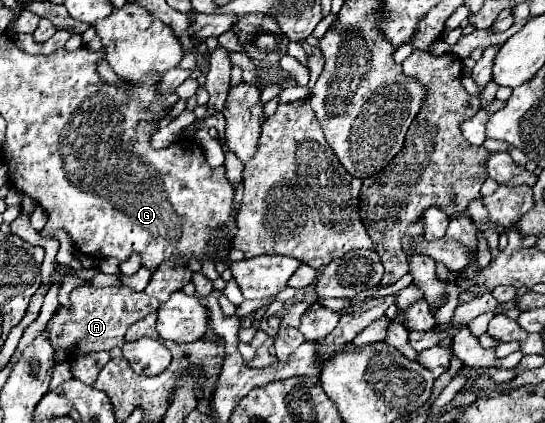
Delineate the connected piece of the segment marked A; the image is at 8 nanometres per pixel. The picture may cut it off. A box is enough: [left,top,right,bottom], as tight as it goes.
[49,286,159,356]

